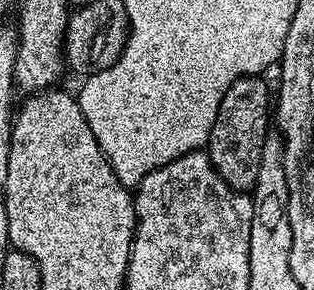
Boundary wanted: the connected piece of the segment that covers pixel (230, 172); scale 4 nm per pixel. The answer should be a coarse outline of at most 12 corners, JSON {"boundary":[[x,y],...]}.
{"boundary":[[242,76],[205,145],[217,174],[250,193],[273,96]]}

